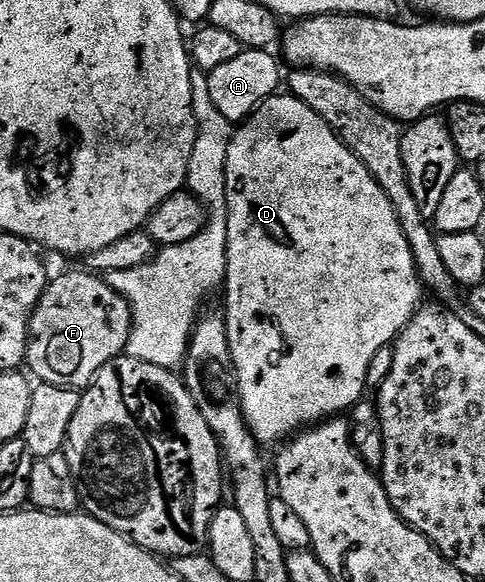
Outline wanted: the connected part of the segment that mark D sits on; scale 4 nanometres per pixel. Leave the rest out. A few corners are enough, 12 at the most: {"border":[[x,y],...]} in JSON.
{"border":[[304,101],[231,134],[224,316],[259,445],[349,412],[423,306]]}

